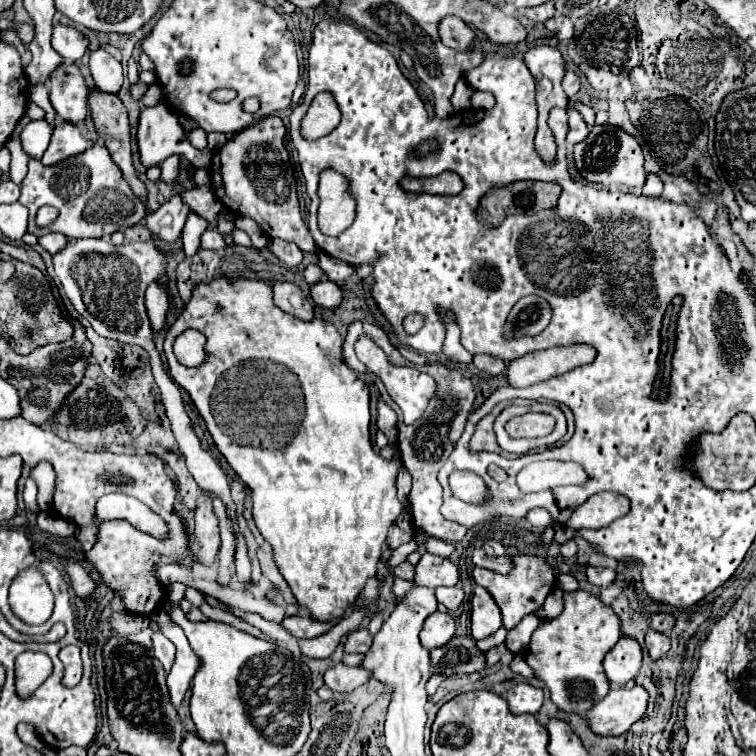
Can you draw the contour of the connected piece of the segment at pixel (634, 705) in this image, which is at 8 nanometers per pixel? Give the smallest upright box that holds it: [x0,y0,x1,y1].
[587,684,649,736]

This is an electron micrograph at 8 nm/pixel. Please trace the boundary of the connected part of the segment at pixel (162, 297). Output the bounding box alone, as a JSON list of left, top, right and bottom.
[145,284,169,330]

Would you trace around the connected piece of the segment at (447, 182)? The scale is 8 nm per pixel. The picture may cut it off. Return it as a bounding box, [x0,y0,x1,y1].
[403,172,463,195]

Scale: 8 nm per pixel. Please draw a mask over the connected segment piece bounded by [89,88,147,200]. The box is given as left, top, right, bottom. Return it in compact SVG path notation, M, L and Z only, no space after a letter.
M93 88L89 92L89 110L91 118L97 130L97 136L103 140L105 148L109 150L113 162L121 168L125 180L133 188L133 192L145 200L147 190L141 184L141 180L135 174L135 168L131 164L131 144L129 144L129 118L127 108L119 100L117 94L101 92L99 88Z

